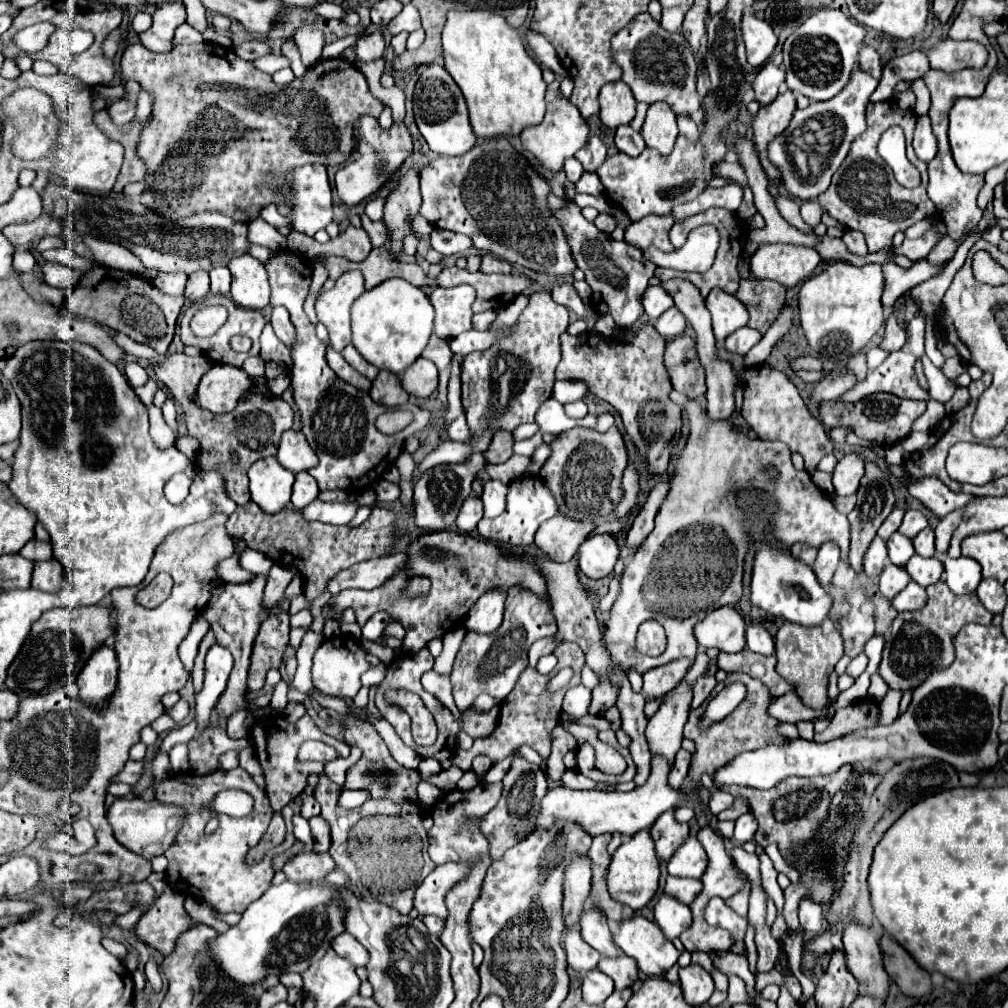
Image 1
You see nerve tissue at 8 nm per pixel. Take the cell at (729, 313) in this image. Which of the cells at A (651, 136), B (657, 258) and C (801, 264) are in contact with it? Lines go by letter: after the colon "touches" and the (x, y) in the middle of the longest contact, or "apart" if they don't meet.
A: apart
B: apart
C: apart

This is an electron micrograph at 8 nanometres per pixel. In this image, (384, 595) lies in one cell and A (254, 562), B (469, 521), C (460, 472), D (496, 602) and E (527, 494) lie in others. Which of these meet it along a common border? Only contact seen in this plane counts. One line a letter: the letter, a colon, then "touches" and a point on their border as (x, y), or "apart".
A: apart
B: touches (462, 530)
C: touches (438, 530)
D: touches (479, 598)
E: touches (492, 541)

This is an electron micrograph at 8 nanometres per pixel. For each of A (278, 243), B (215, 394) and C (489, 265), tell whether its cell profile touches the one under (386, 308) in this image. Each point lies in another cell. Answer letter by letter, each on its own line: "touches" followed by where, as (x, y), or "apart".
A: apart
B: apart
C: apart

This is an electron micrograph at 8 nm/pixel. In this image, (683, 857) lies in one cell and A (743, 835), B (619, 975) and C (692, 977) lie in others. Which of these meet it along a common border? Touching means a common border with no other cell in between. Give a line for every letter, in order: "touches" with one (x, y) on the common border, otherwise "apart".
A: apart
B: apart
C: apart

